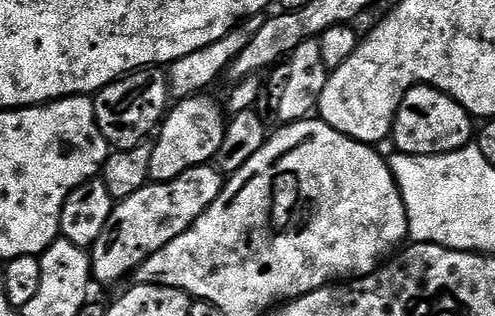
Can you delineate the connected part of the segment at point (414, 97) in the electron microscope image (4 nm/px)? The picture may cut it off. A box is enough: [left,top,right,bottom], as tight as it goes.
[389,84,476,156]

